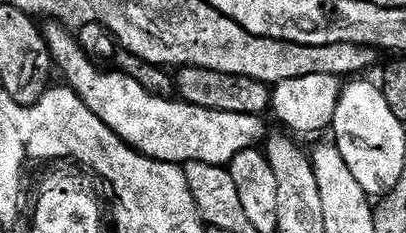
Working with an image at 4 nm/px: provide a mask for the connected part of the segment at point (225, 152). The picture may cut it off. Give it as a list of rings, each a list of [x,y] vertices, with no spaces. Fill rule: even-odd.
[[[50,22],[41,29],[42,38],[46,41],[46,50],[50,54],[50,59],[62,71],[65,87],[71,88],[74,93],[112,130],[127,146],[135,152],[141,152],[143,156],[150,156],[154,160],[159,160],[165,164],[176,164],[184,166],[188,162],[208,162],[209,164],[229,165],[230,160],[237,152],[242,152],[246,148],[258,148],[263,143],[264,131],[262,132],[261,115],[250,116],[247,112],[236,114],[235,112],[217,112],[208,110],[204,106],[188,104],[181,98],[165,100],[159,96],[153,96],[136,78],[125,76],[117,70],[107,70],[91,60],[77,39],[72,35],[71,29],[64,24]]]

